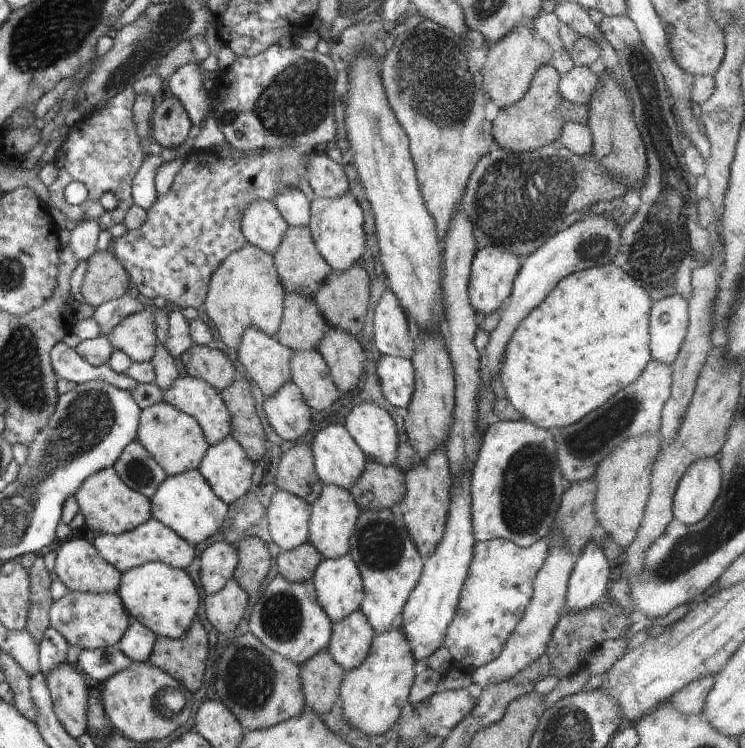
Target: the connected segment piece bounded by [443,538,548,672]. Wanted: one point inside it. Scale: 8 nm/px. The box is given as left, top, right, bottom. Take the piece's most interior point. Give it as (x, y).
(499, 587)

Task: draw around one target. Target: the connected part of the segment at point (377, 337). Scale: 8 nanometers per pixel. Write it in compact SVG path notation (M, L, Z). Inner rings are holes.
M386 288L373 316L374 345L381 355L411 359L414 342L409 333L408 314L390 288Z

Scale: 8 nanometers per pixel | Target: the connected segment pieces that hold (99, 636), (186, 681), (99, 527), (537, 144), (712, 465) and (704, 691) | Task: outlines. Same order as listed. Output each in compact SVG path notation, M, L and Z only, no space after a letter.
M69 591L58 601L53 601L49 610L50 626L58 631L69 645L82 650L94 650L116 645L122 640L128 626L130 614L126 611L118 593L83 593Z
M196 617L192 620L190 630L182 638L171 639L157 636L147 663L160 668L162 672L169 674L184 689L192 693L192 690L198 690L202 684L202 678L206 671L206 660L208 660L208 634L200 623L200 619Z
M113 468L100 470L82 482L76 493L79 512L94 533L119 535L148 522L152 517L151 502L147 496L128 488Z
M550 64L540 66L526 94L510 107L500 109L491 129L498 146L510 152L530 152L550 145L561 137L563 126L570 121L570 110L576 105L560 94L560 77Z
M714 456L700 458L679 479L673 498L673 518L690 526L702 520L722 488L722 468Z
M708 674L708 676L700 676L698 680L692 680L690 684L686 684L669 698L670 704L686 716L703 712L706 706L706 696L714 686L714 675Z

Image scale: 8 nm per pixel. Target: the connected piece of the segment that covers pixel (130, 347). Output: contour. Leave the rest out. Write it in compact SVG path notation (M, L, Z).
M149 305L124 318L108 338L114 350L122 350L133 362L149 363L156 352L157 336Z

